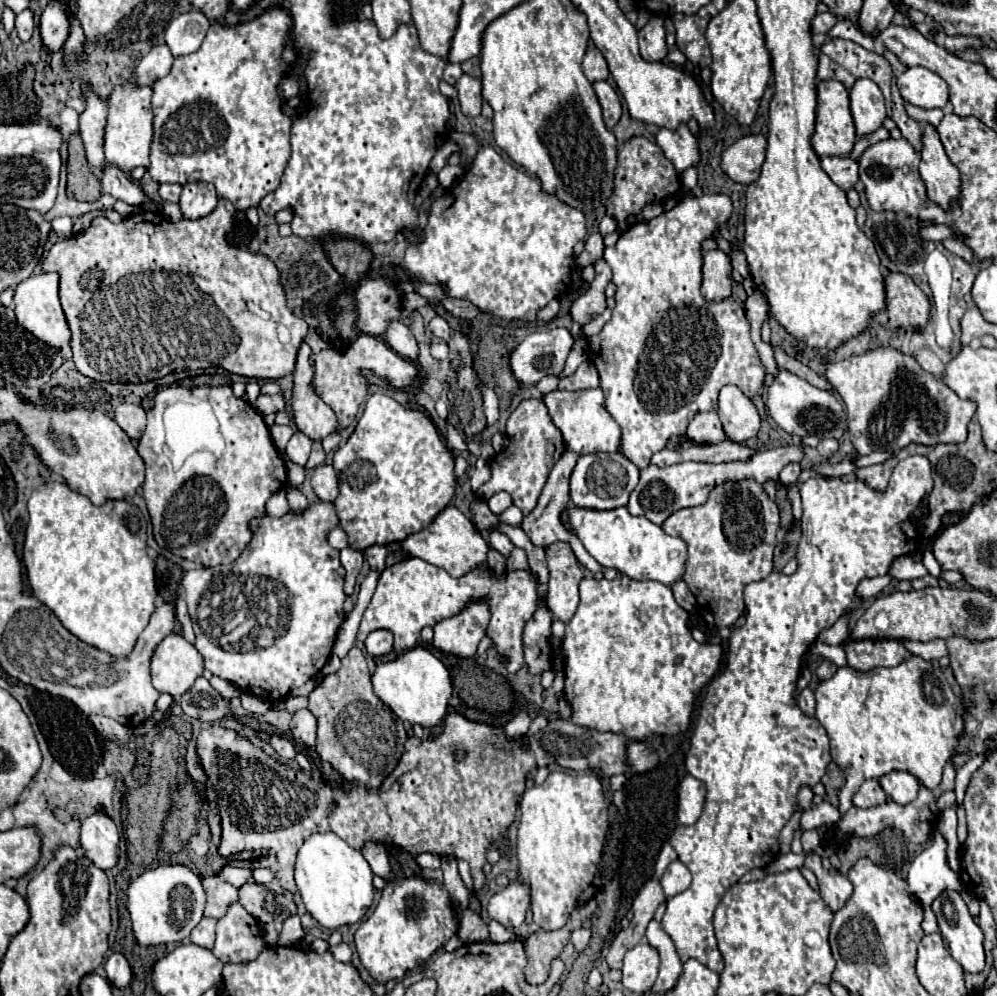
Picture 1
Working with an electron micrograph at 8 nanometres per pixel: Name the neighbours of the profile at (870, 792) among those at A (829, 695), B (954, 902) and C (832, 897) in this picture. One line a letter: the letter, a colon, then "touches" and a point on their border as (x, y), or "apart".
A: touches (859, 787)
B: apart
C: apart

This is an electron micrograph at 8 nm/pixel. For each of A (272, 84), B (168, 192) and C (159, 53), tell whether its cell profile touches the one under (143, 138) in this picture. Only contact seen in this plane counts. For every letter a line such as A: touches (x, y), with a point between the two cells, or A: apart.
A: touches (152, 128)
B: apart
C: touches (138, 86)

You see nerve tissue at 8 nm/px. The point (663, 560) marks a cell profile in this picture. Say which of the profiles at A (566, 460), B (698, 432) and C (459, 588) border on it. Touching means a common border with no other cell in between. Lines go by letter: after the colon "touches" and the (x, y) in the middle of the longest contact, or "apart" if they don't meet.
A: touches (587, 550)
B: apart
C: apart

